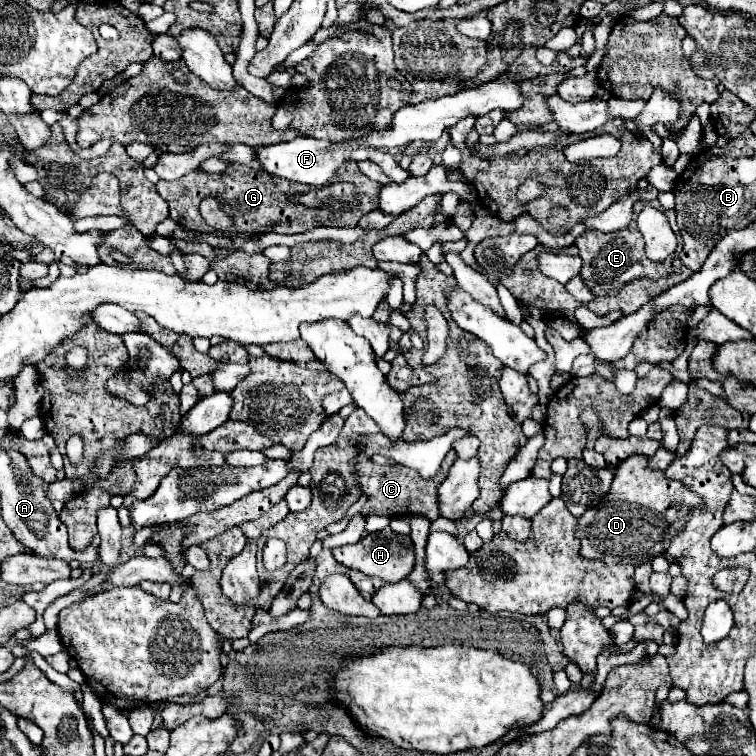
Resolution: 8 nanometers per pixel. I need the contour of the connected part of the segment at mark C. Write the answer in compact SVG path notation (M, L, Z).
M452 450L446 454L446 458L440 466L440 472L432 480L422 480L416 470L410 470L402 464L378 466L368 456L362 454L356 464L356 472L360 476L358 478L360 488L368 496L368 504L364 506L362 514L364 516L368 516L368 514L384 514L384 516L402 516L404 514L406 516L406 512L408 512L408 514L424 514L424 518L436 520L440 516L440 512L438 512L438 484L444 482L448 468L454 460L456 460L456 452Z

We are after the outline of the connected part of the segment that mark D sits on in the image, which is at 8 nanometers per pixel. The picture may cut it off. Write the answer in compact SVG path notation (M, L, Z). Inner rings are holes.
M630 456L614 472L614 482L606 498L578 518L576 536L582 540L582 556L602 558L606 564L642 564L666 552L674 534L686 526L690 510L702 506L702 498L686 490L682 482L668 480L664 472L650 470L646 456Z

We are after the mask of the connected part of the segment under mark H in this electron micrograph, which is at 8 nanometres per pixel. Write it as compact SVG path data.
M390 528L368 534L366 538L362 538L356 544L346 544L346 546L334 548L332 552L334 552L334 558L340 564L344 564L346 568L360 570L366 576L382 578L384 582L404 580L410 574L410 570L414 568L414 544L410 542L410 538L406 534L398 534L398 532L390 530Z

